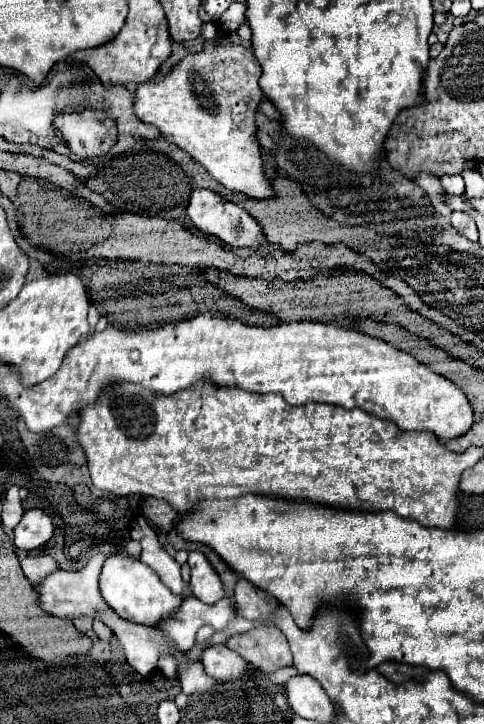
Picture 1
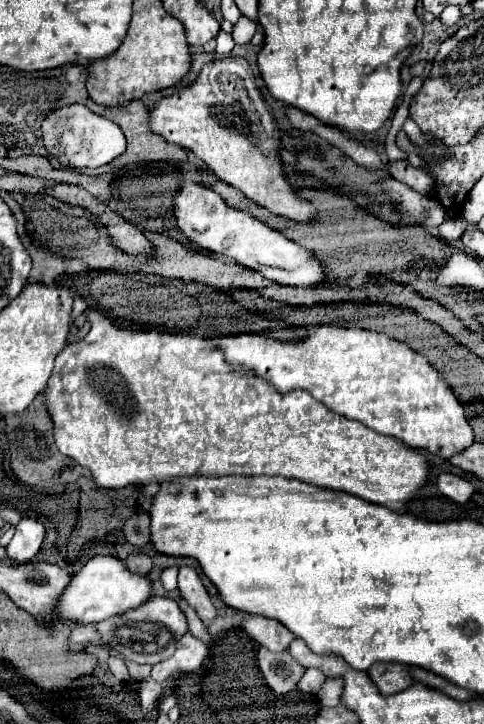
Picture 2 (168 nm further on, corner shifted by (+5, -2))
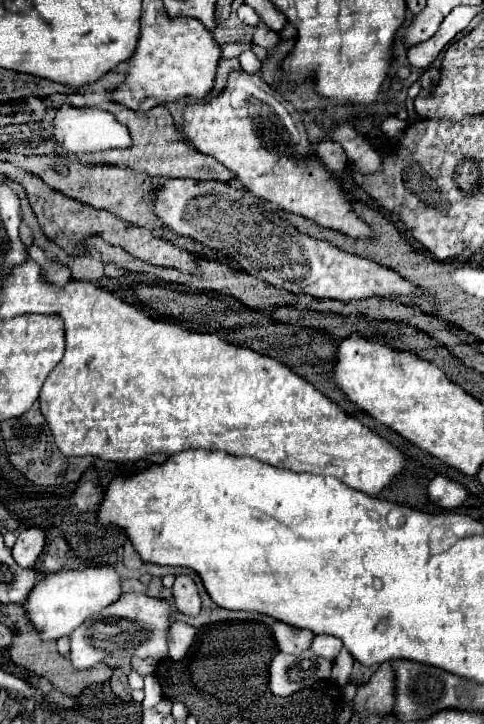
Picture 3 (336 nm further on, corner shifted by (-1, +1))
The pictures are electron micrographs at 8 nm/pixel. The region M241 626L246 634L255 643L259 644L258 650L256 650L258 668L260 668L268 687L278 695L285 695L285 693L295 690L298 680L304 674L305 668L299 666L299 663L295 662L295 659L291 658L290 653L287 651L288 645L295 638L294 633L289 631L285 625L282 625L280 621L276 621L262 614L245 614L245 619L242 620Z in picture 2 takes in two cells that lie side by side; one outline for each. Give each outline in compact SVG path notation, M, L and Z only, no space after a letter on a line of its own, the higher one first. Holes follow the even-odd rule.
M245 614L241 626L255 643L272 652L287 650L288 645L295 638L294 633L282 625L280 621L262 614Z
M259 646L256 658L265 683L274 693L285 695L297 688L298 680L302 678L305 668L299 666L287 650L272 652L264 646Z

